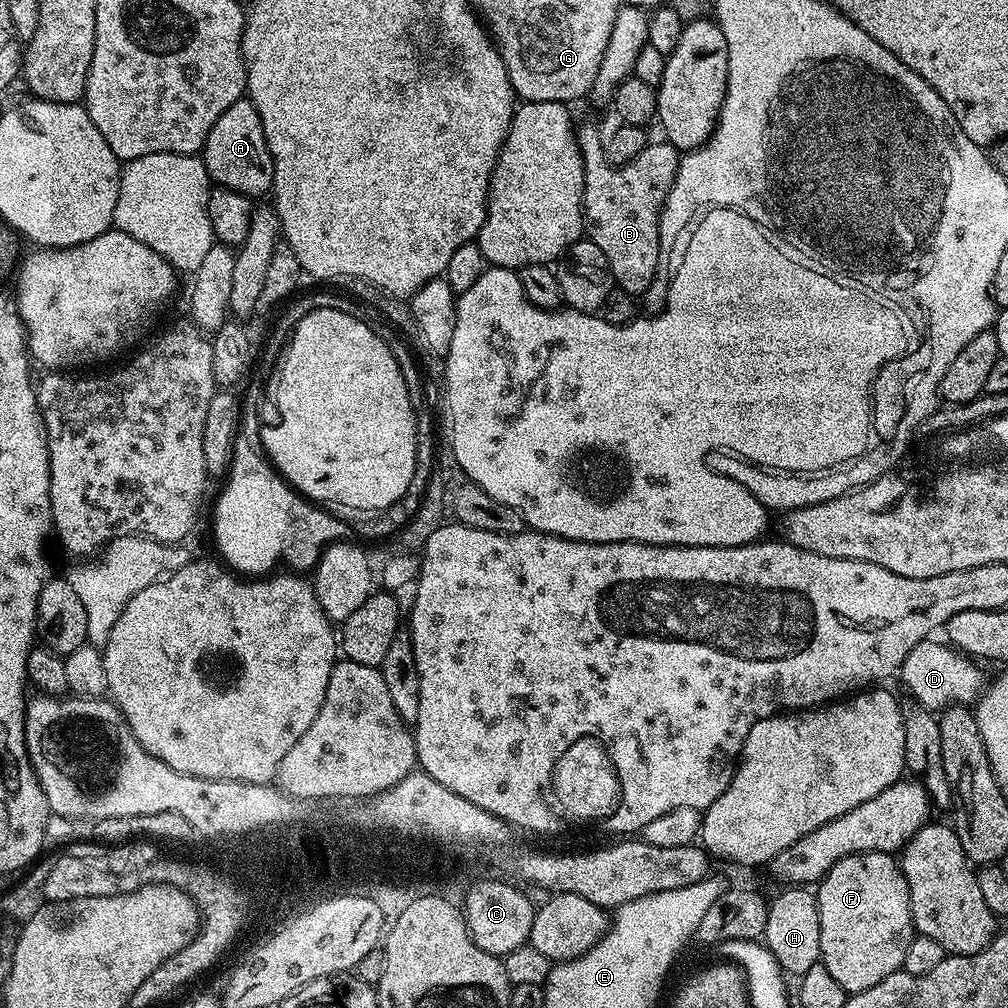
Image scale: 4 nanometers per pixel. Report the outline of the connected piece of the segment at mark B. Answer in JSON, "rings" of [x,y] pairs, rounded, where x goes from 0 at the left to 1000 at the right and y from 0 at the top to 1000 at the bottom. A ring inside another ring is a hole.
{"rings":[[[587,123],[574,124],[571,127],[571,143],[575,147],[577,153],[577,161],[579,162],[579,228],[582,237],[589,240],[589,244],[593,244],[593,248],[597,248],[597,252],[601,252],[601,260],[603,266],[607,270],[607,277],[610,285],[617,287],[619,290],[623,290],[629,295],[638,295],[639,291],[643,289],[644,284],[647,283],[647,277],[651,274],[651,267],[656,265],[657,251],[655,248],[655,210],[659,207],[659,201],[661,196],[665,192],[665,185],[669,185],[669,177],[673,173],[673,165],[675,164],[676,152],[668,145],[668,143],[662,141],[645,141],[636,151],[630,155],[628,159],[623,159],[620,163],[608,164],[601,157],[599,152],[599,139],[597,138],[597,131],[590,127]]]}

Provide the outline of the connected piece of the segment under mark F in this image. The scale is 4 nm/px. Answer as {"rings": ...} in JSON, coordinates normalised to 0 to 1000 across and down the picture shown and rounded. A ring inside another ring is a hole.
{"rings":[[[886,846],[843,847],[823,859],[821,866],[809,878],[808,884],[812,895],[812,919],[815,919],[813,955],[819,958],[819,962],[823,962],[827,974],[831,974],[831,978],[835,978],[838,985],[863,982],[863,978],[871,978],[875,970],[883,970],[883,966],[896,961],[899,942],[905,930],[910,928],[910,923],[905,914],[903,883]]]}

